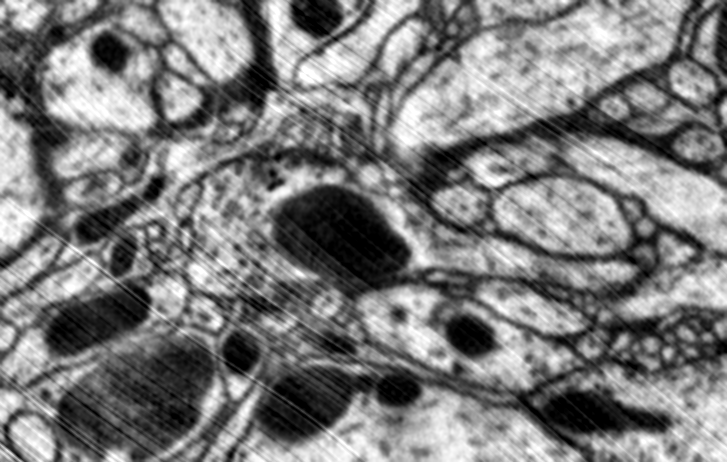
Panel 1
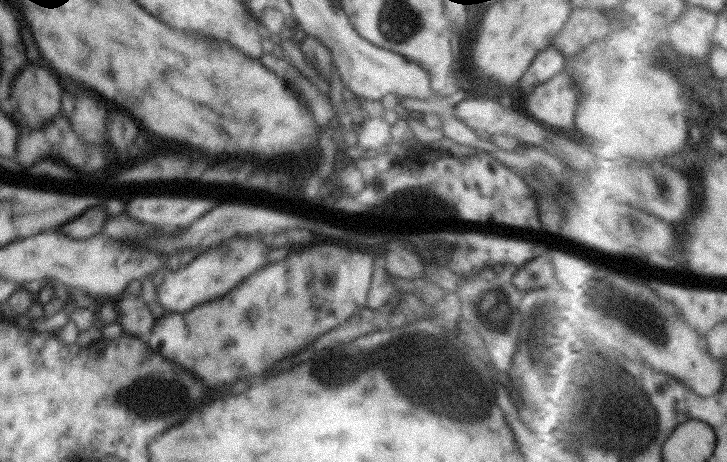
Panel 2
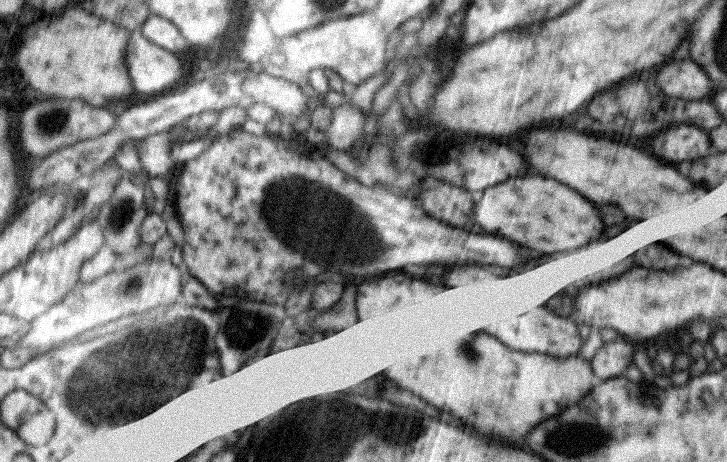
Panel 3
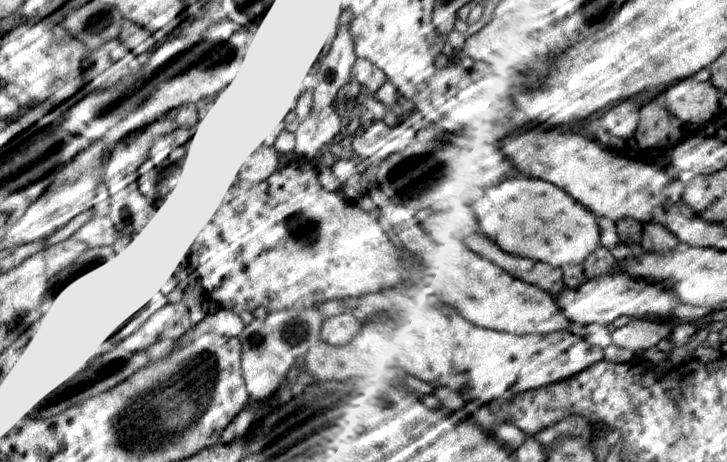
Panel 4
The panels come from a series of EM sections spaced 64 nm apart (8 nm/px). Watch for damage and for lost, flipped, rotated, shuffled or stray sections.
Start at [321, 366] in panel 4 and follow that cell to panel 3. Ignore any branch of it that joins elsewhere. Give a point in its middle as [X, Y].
[340, 317]

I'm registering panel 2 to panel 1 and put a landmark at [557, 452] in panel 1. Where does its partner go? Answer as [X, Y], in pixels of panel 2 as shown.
[168, 441]

